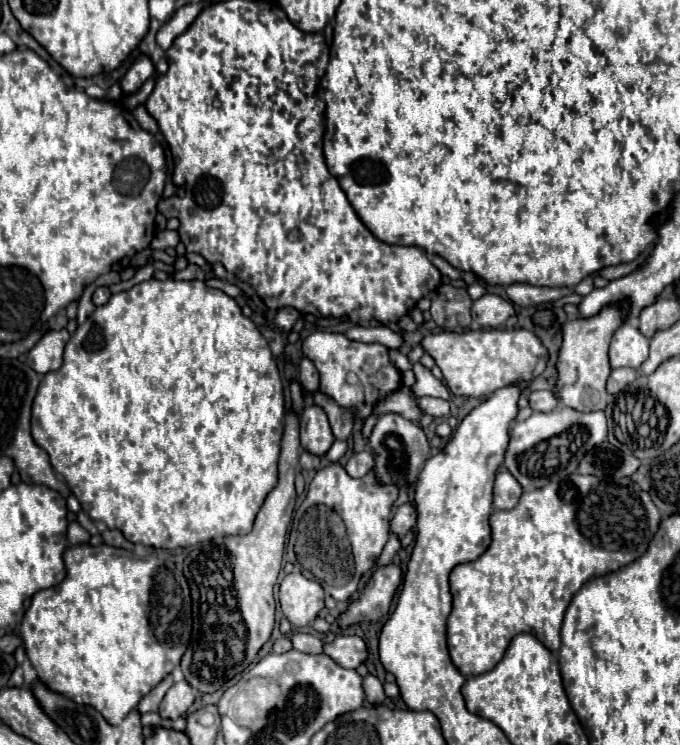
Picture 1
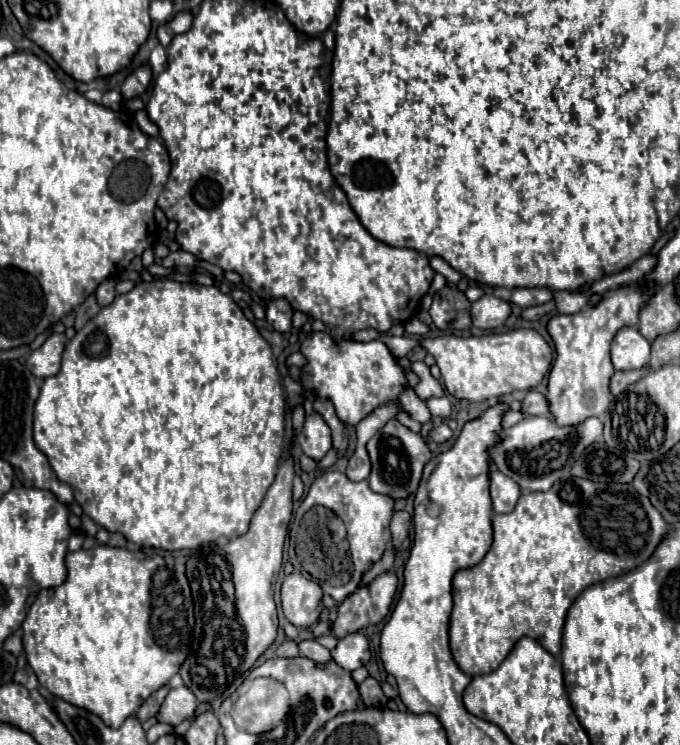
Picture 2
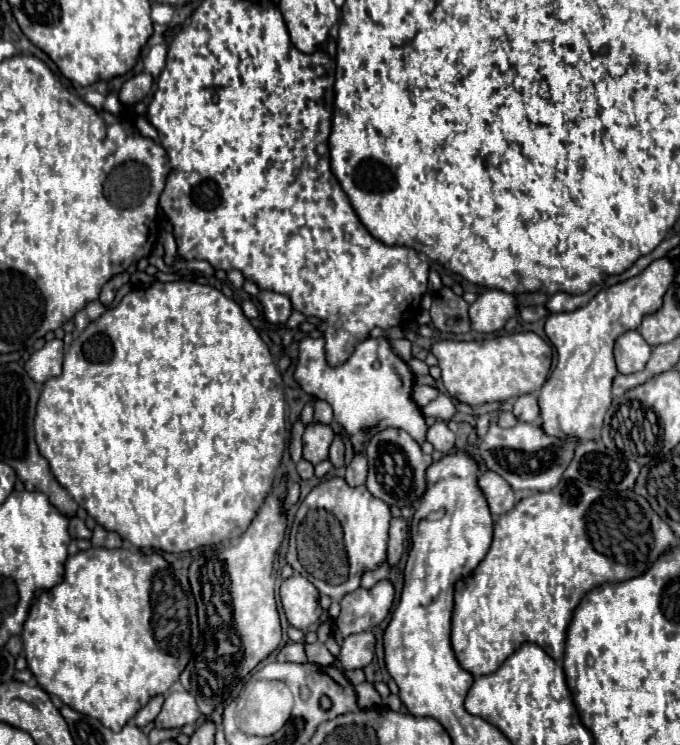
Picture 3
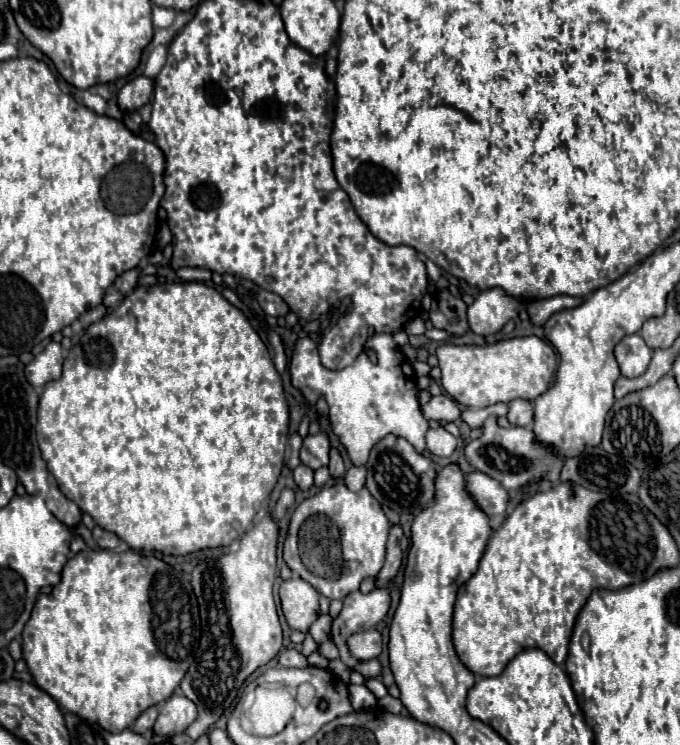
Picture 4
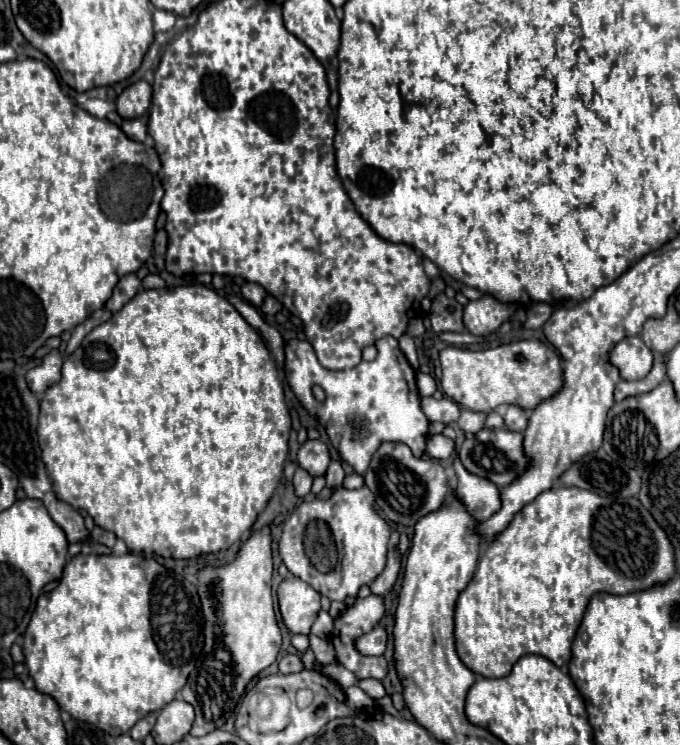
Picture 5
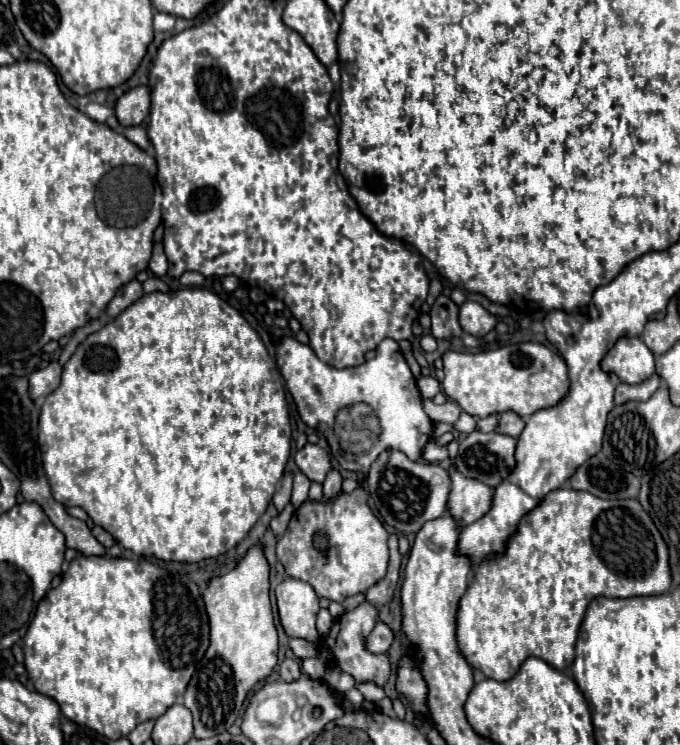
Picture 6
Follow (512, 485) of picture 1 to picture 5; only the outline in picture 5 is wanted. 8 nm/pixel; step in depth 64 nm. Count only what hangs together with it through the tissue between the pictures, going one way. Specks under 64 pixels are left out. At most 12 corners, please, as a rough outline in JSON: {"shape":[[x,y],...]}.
{"shape":[[455,457],[456,496],[476,520],[502,506],[500,488]]}

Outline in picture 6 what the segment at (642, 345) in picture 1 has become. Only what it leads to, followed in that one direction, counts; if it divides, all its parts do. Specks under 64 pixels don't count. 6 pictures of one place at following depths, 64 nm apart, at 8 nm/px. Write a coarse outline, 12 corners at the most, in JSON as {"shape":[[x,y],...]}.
{"shape":[[620,338],[602,370],[626,384],[654,372],[654,354],[640,338]]}

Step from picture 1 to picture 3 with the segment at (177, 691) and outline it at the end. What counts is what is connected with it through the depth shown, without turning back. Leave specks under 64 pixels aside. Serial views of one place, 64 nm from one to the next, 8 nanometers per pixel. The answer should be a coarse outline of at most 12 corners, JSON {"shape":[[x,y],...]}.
{"shape":[[170,692],[156,728],[196,724],[200,712],[188,692]]}

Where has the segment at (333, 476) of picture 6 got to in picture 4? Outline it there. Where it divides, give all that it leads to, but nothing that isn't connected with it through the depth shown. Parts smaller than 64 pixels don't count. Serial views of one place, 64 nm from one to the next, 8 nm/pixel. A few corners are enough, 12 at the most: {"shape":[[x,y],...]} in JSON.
{"shape":[[338,448],[330,450],[330,474],[344,476],[346,468]]}

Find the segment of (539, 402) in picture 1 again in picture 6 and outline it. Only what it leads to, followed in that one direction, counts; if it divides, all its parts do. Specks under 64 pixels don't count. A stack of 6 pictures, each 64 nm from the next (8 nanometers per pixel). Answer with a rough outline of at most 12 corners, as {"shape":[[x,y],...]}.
{"shape":[[516,412],[500,414],[498,432],[520,436],[524,418]]}

